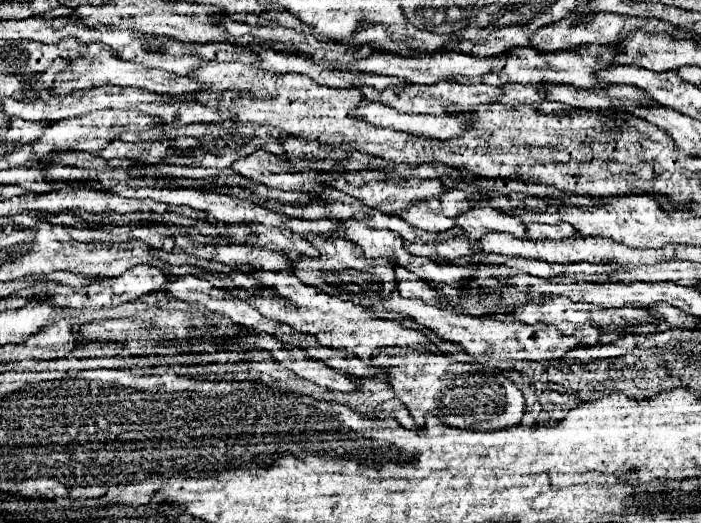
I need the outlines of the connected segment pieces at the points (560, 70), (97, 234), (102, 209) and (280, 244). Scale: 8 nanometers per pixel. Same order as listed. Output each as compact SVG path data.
M514 47L510 49L510 57L508 57L508 63L506 67L500 71L500 73L492 73L488 77L484 77L482 81L484 83L492 83L496 85L496 77L500 83L540 83L540 81L548 81L548 83L566 83L566 85L574 85L574 87L608 87L608 83L600 81L596 77L595 72L610 67L613 65L616 51L610 48L600 48L594 53L558 53L556 57L558 59L544 59L544 57L538 57L536 59L536 49L530 49L530 47Z
M68 229L68 235L74 241L80 243L92 243L92 241L114 241L114 237L108 233L108 229Z
M64 187L64 189L58 189L58 191L52 191L52 193L42 193L42 195L26 195L24 197L24 203L18 203L18 207L22 207L24 211L44 211L44 213L76 213L76 211L86 211L86 213L92 213L92 215L100 215L100 213L106 213L106 211L114 211L114 213L134 213L134 211L154 211L154 213L180 213L180 215L186 215L186 217L192 217L196 221L204 221L208 215L204 211L196 211L196 209L190 209L190 207L182 207L182 205L168 205L168 203L158 203L154 199L124 199L116 193L110 193L110 191L96 191L96 189L88 189L88 187Z
M250 225L252 239L247 244L268 248L272 251L296 252L309 257L318 257L319 252L312 244L297 235L286 232L289 229L268 228L263 225Z

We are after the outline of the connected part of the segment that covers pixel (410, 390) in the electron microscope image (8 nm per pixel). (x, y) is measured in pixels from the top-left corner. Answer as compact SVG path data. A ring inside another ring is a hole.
M409 349L404 355L389 356L383 353L369 358L369 365L392 367L388 371L388 383L392 385L396 397L408 407L410 415L422 419L426 415L436 415L442 423L460 429L494 431L520 425L526 411L526 401L522 391L512 383L504 371L482 369L454 373L446 356L426 351Z

